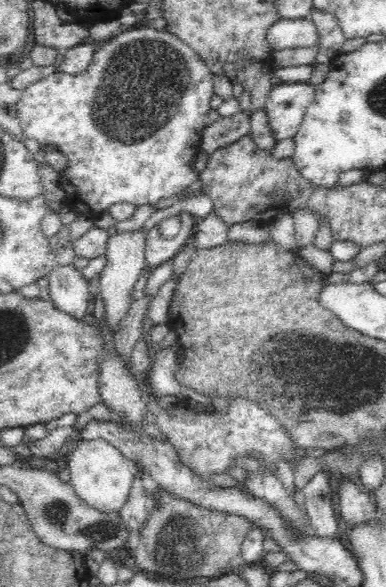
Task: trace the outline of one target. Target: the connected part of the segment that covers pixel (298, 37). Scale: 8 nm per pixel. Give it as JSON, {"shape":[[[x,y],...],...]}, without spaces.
{"shape":[[[310,18],[281,19],[267,28],[265,39],[273,51],[309,48],[319,45],[319,30]]]}

